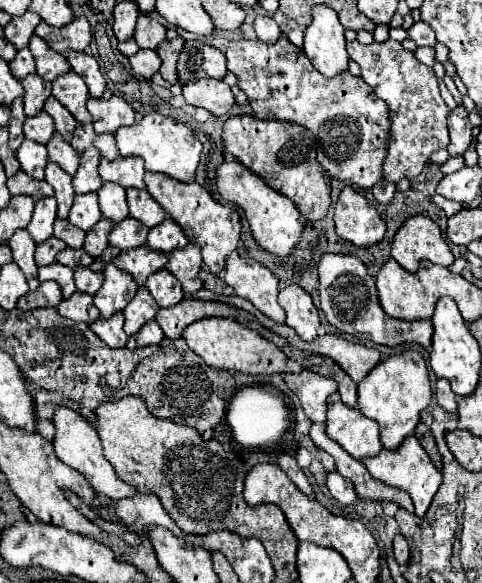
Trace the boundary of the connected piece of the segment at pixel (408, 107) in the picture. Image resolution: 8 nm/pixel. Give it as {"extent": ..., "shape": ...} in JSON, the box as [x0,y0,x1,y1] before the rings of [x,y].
{"extent":[348,40,450,182],"shape":[[[358,40],[348,42],[348,56],[358,62],[362,70],[362,78],[378,98],[382,98],[390,108],[390,138],[388,150],[382,164],[382,178],[386,182],[398,182],[402,178],[416,178],[430,162],[430,156],[440,148],[448,146],[448,128],[446,118],[450,108],[440,98],[438,80],[434,70],[424,66],[416,60],[414,52],[408,52],[396,40],[374,42],[374,44],[360,44]]]}

